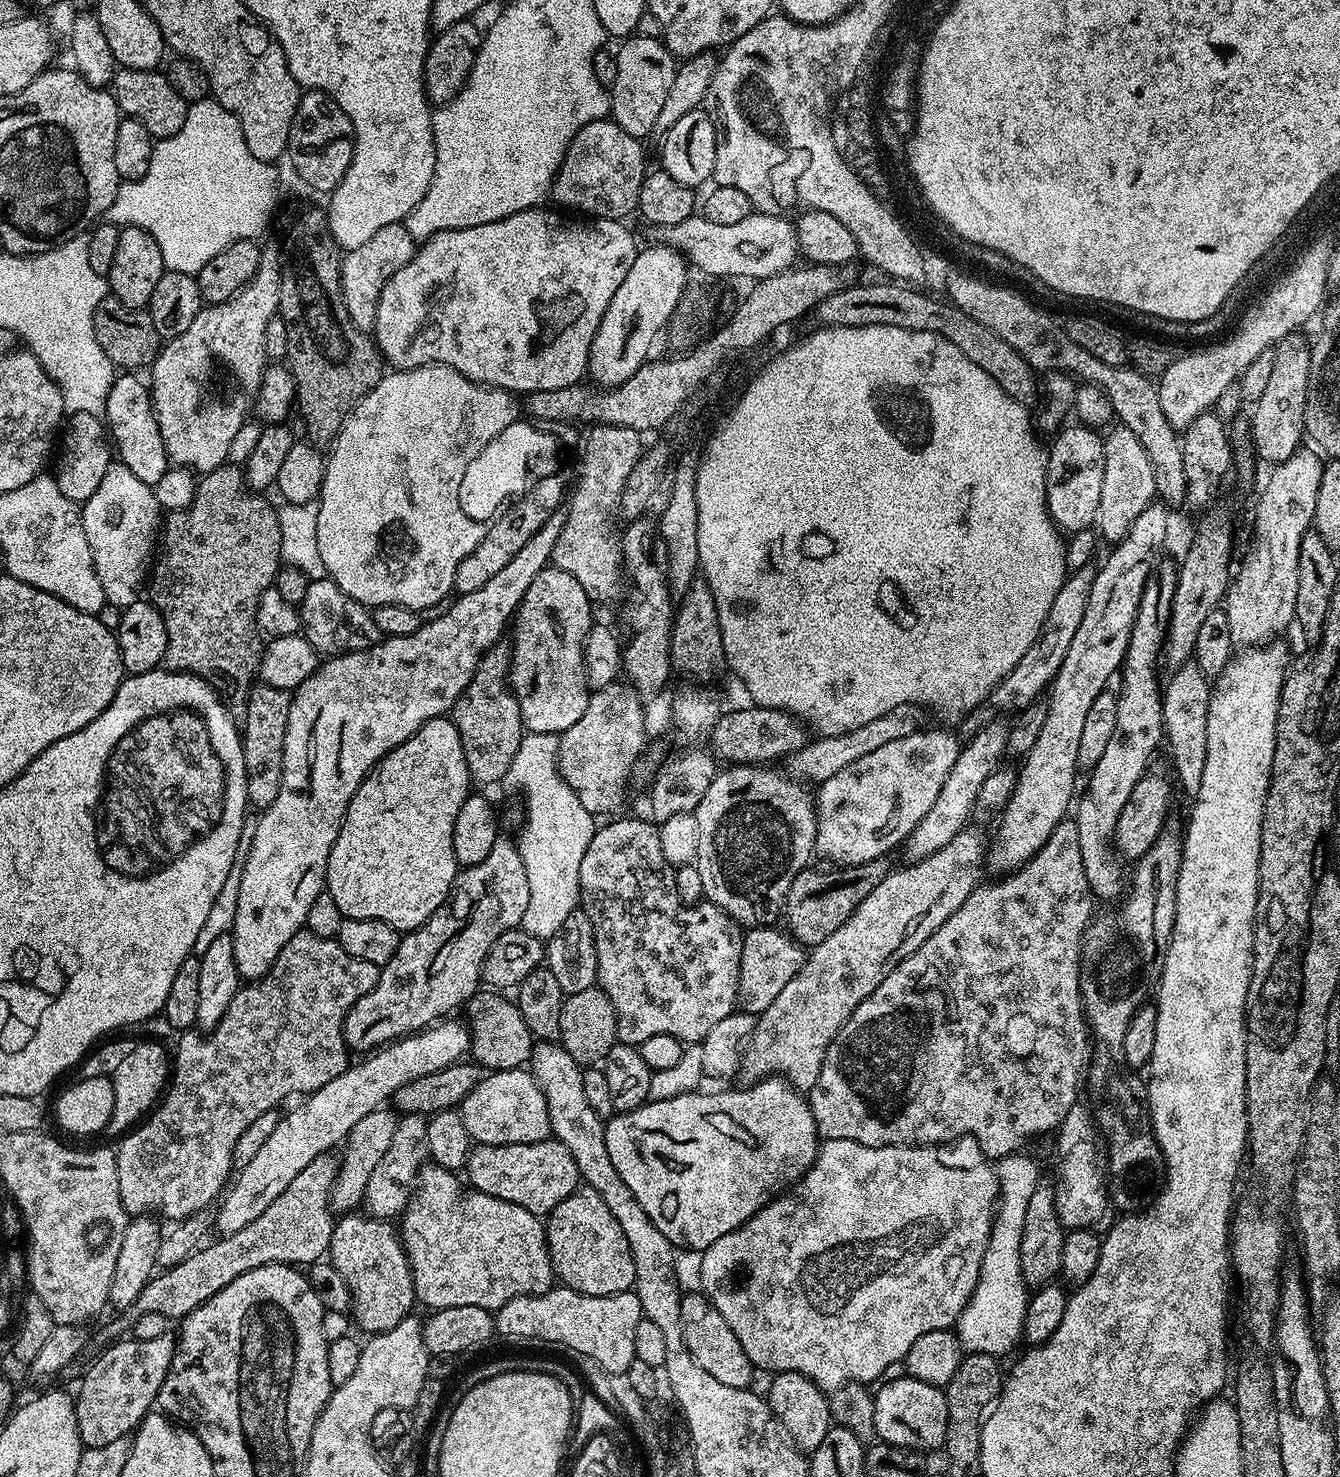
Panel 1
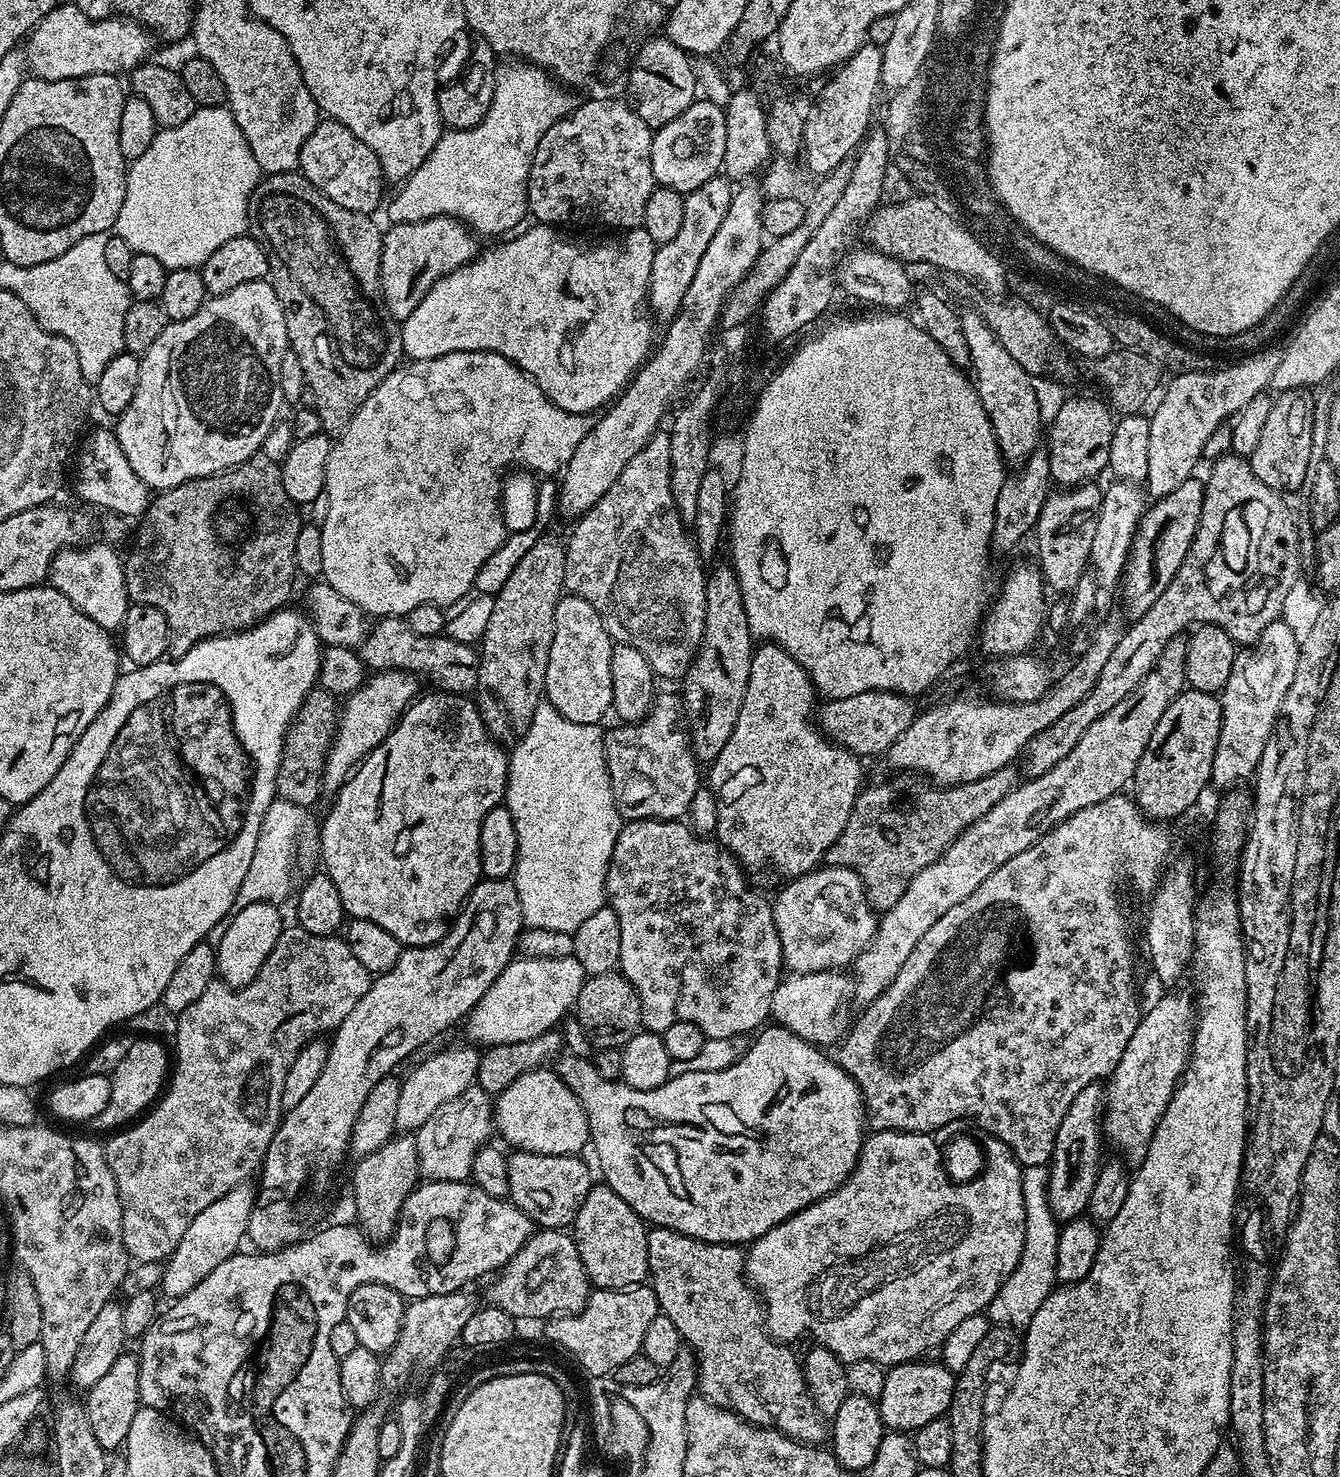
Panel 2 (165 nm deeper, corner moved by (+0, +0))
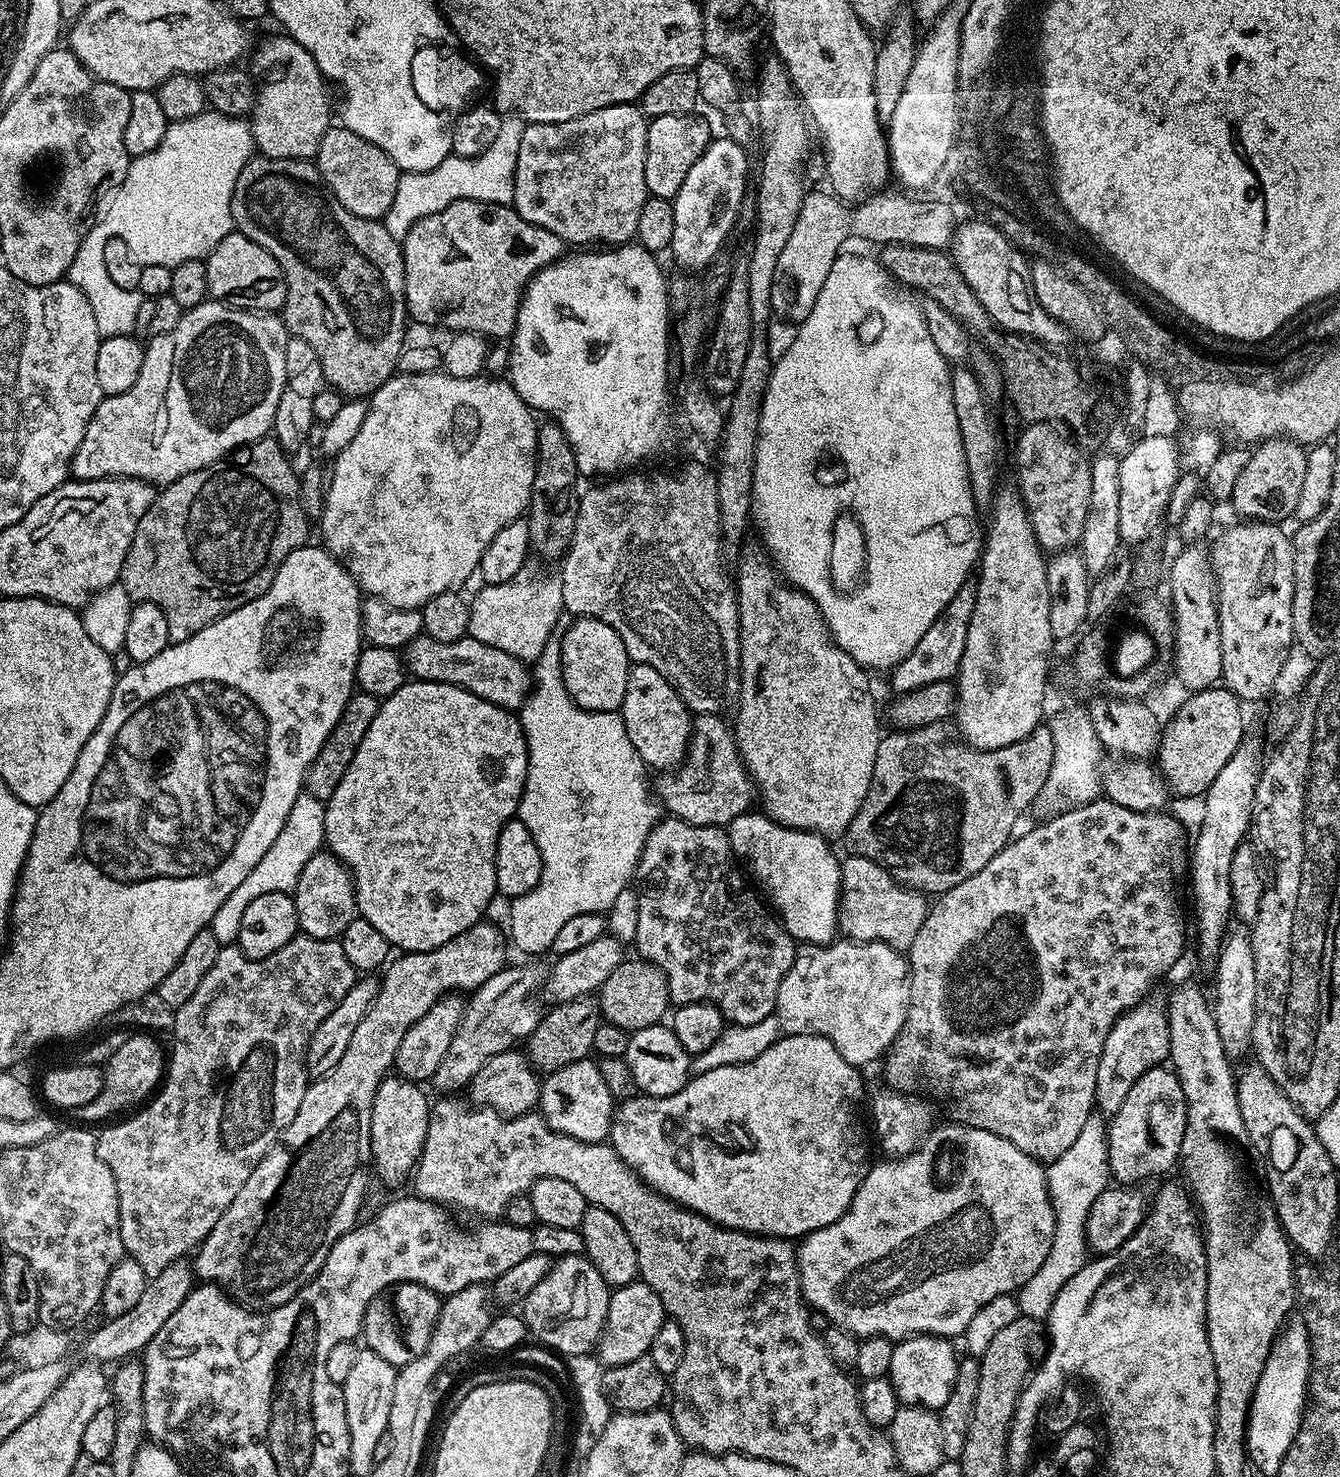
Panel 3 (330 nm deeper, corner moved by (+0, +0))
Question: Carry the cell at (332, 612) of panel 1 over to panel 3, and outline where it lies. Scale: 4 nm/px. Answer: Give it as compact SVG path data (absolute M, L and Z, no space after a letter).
M423 634L415 636L402 649L402 659L407 675L417 680L458 686L499 708L518 710L532 692L533 679L529 665L523 660L494 650L472 636L463 636L458 642L438 642Z

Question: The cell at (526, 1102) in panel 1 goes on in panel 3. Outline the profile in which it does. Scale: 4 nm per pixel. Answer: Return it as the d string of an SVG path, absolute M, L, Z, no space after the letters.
M595 1059L570 1062L570 1066L562 1066L543 1077L538 1112L556 1132L599 1144L609 1139L613 1111L614 1097Z

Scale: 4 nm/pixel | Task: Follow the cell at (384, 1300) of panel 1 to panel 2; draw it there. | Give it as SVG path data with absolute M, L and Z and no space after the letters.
M396 1134L374 1154L366 1154L355 1161L356 1169L352 1172L352 1200L356 1203L356 1220L361 1232L373 1242L383 1242L392 1237L406 1198L416 1188L421 1179L420 1163L416 1153L416 1138L412 1134Z

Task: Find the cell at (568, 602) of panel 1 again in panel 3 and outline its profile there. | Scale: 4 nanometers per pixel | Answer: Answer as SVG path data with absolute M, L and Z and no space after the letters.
M582 616L571 621L569 626L560 636L560 645L562 646L562 678L566 690L572 695L572 701L580 708L585 708L591 712L619 712L622 702L626 698L626 682L628 681L628 669L630 661L628 651L618 638L618 634L606 622L595 620L589 616Z

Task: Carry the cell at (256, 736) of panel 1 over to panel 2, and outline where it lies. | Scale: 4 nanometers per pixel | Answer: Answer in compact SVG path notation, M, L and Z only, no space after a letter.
M322 687L313 688L312 692L304 700L304 705L300 708L300 713L292 721L288 735L284 737L284 749L282 758L278 766L278 778L276 779L277 797L286 802L294 802L294 806L302 806L304 809L311 809L311 804L315 802L324 792L324 764L328 761L328 747L332 745L336 735L336 726L340 718L341 705L337 697L332 696Z

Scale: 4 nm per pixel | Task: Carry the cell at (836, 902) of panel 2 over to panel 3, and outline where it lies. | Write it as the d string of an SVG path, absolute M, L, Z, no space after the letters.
M848 854L842 860L842 891L838 928L849 940L877 940L907 950L918 938L930 907L925 893L895 880L887 868L865 856Z

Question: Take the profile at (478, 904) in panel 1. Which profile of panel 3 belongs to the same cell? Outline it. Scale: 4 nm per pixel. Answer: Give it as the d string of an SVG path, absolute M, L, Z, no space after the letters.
M488 923L470 926L470 930L458 934L458 938L429 952L397 955L397 960L395 957L383 969L377 997L355 1027L346 1054L342 1054L338 1066L309 1083L302 1106L298 1106L298 1114L294 1114L294 1122L282 1130L272 1148L258 1162L254 1174L246 1178L246 1186L238 1190L238 1198L230 1202L226 1214L214 1222L214 1230L210 1230L208 1237L195 1249L194 1272L201 1281L219 1285L237 1304L246 1308L277 1308L294 1298L300 1288L305 1288L315 1278L334 1242L357 1227L361 1219L360 1203L368 1188L368 1176L370 1180L370 1118L374 1110L374 1094L378 1094L378 1086L384 1077L393 1071L402 1034L406 1034L406 1030L410 1030L410 1026L414 1026L414 1022L418 1022L434 1002L449 994L471 993L505 968L507 960L504 959L510 953L505 933L501 929L500 933Z

